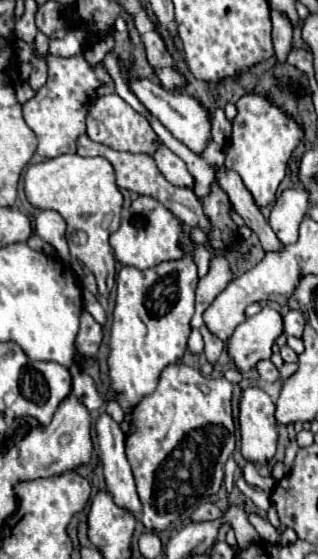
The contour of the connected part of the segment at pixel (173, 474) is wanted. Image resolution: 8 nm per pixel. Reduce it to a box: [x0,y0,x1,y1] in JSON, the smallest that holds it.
[125,364,235,532]

